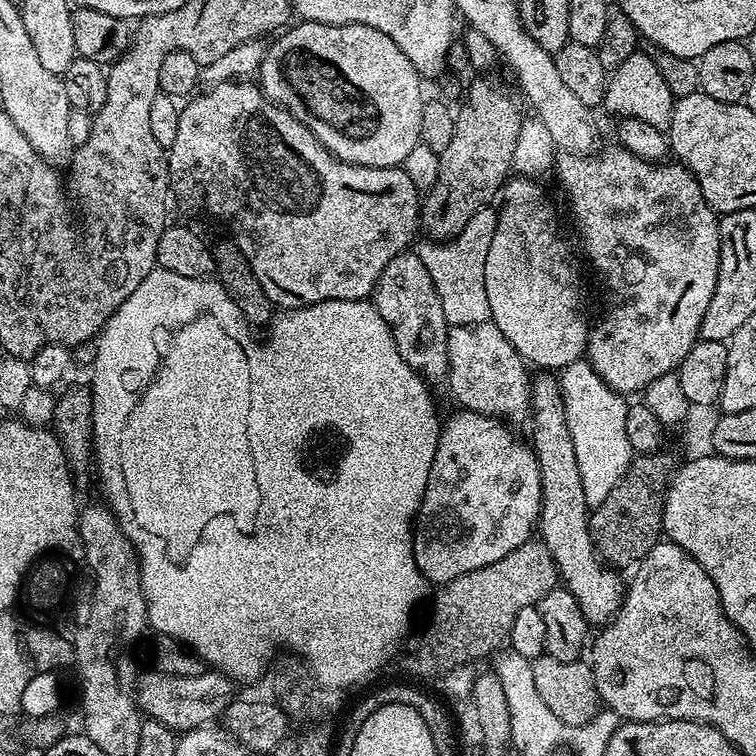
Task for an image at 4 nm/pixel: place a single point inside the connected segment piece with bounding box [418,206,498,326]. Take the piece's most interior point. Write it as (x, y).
(457, 267)

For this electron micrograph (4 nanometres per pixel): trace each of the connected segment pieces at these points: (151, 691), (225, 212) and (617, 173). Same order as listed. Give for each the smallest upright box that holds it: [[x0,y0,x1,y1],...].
[[134,670,234,734],[166,80,422,309],[554,146,720,394]]

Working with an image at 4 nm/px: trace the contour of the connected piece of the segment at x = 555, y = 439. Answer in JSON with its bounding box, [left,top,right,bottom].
[530,374,626,626]

